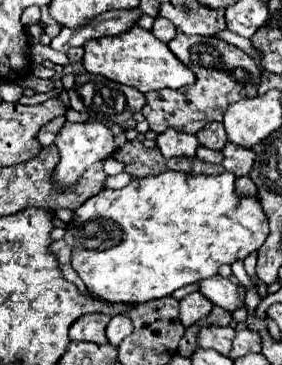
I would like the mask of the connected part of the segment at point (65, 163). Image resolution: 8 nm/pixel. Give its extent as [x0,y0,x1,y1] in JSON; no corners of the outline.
[54,122,116,188]

